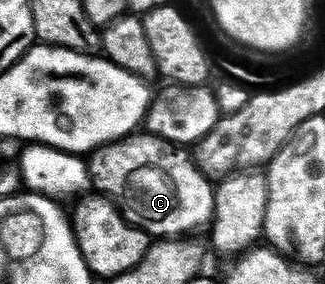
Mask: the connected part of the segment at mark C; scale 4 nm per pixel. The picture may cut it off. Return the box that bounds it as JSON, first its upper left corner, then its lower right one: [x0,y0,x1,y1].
[88,133,215,241]

